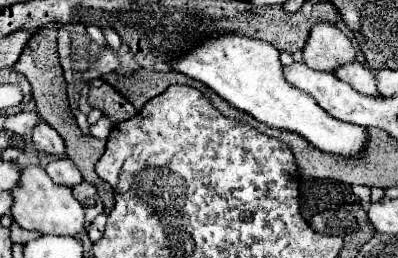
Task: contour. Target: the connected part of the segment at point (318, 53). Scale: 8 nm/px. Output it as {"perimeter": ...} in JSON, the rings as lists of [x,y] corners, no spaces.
{"perimeter":[[[320,21],[308,33],[306,45],[302,49],[304,63],[316,71],[334,71],[344,63],[354,61],[354,49],[346,33],[336,25]]]}

